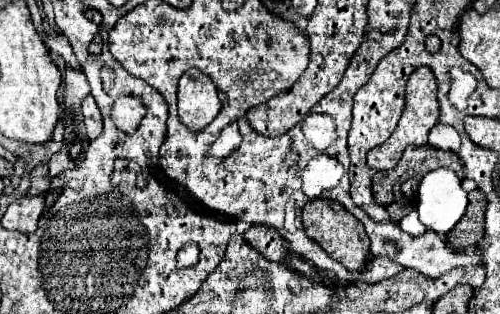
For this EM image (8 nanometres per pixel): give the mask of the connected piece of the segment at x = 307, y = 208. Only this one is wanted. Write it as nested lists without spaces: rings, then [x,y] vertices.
[[[330,199],[308,201],[302,209],[302,221],[306,235],[314,239],[332,259],[340,261],[348,271],[364,269],[370,255],[370,241],[366,237],[364,225],[352,213],[348,213],[338,201],[330,201]]]

